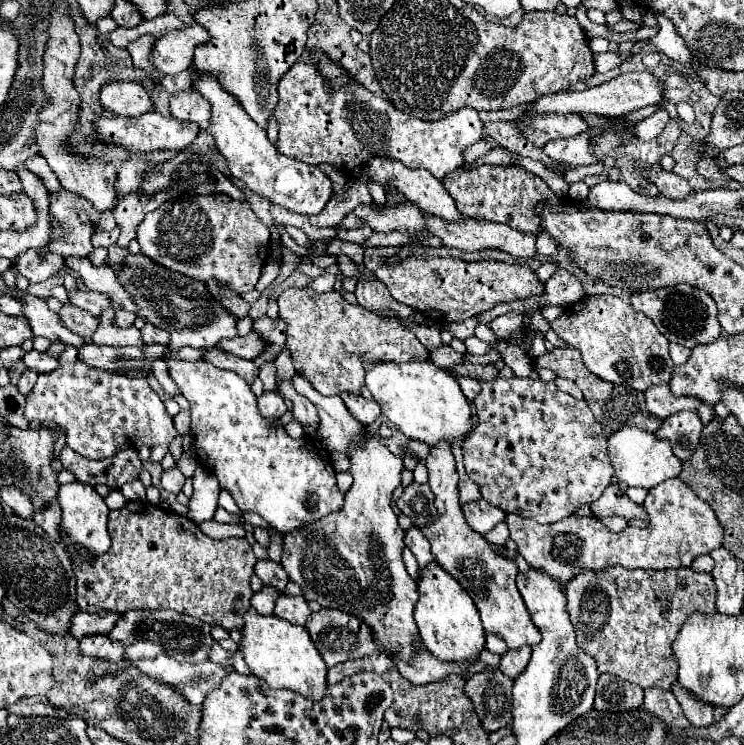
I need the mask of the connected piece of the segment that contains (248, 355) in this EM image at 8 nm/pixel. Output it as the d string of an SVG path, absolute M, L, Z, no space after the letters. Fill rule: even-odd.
M256 331L248 333L246 337L236 337L236 339L224 339L224 343L218 343L218 349L230 351L242 359L256 359L258 355L262 355L266 351L266 341L262 339L262 335L258 335Z

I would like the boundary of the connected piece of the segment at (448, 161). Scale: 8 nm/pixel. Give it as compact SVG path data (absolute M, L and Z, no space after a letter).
M304 61L294 63L280 79L278 103L272 115L280 127L276 147L284 155L308 165L332 163L342 173L352 173L372 155L384 155L400 159L406 167L428 169L436 179L444 179L446 173L460 167L460 151L482 139L482 121L472 107L440 121L420 121L370 93L358 81L330 95L316 69Z

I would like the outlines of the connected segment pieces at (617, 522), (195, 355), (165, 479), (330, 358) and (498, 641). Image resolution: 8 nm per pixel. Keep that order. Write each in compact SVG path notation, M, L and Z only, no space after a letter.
M602 517L600 523L602 523L604 527L608 527L610 531L614 531L614 533L620 533L620 531L628 525L624 517Z
M184 349L184 351L168 351L166 355L164 355L164 359L168 359L168 357L180 357L180 359L188 359L188 361L196 361L196 359L202 359L202 355L204 355L204 349Z
M172 467L172 469L166 469L164 473L162 473L162 487L168 491L168 493L180 493L180 489L182 489L182 485L184 485L184 475L180 473L180 469L178 467Z
M290 287L280 293L278 297L280 305L280 317L286 321L286 347L292 351L294 367L298 375L306 377L322 395L340 395L344 391L358 393L364 385L364 367L362 359L376 361L408 361L408 359L428 359L426 347L416 339L412 331L404 327L402 321L380 317L374 311L368 311L360 305L350 305L344 297L340 297L336 291L330 293L318 293L310 287Z
M488 633L486 635L486 647L492 651L492 653L504 653L504 649L508 649L506 647L506 643L504 643L504 639L502 639L502 635L496 635L496 633Z

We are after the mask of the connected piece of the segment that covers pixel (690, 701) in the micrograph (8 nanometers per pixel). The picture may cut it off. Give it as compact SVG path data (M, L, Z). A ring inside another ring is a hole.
M678 681L672 683L672 693L676 695L676 699L678 699L684 715L686 715L688 719L692 719L690 723L692 723L694 727L712 725L712 723L720 721L722 715L726 713L726 711L722 711L722 707L716 707L716 705L712 705L712 703L706 703L706 701L698 699L698 697L692 695L688 689L680 687Z

